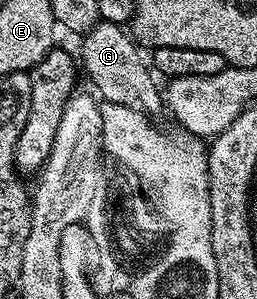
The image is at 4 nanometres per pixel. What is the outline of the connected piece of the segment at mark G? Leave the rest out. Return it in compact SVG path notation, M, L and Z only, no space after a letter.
M97 21L81 41L80 54L78 53L81 67L83 71L85 68L105 103L122 104L146 116L154 116L152 114L163 109L163 95L161 89L154 84L155 75L146 64L144 67L138 56L140 50L137 43L119 23Z

